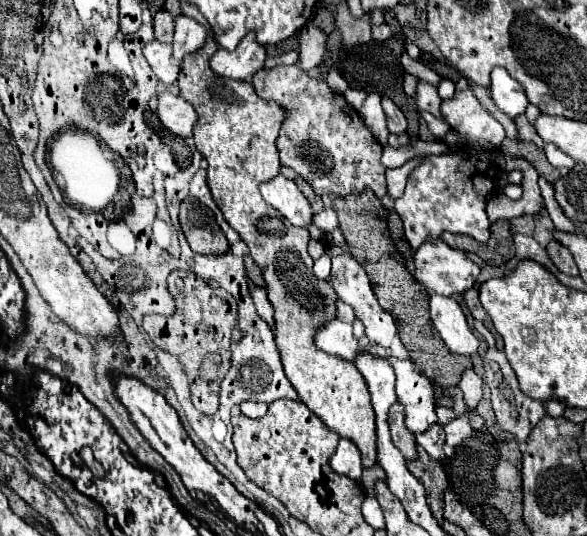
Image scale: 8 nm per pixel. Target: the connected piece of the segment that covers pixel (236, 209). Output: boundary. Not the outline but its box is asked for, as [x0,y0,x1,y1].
[179,37,375,468]

